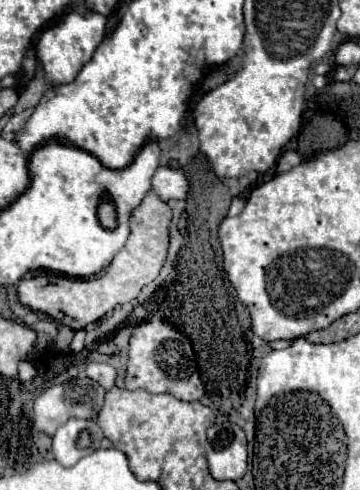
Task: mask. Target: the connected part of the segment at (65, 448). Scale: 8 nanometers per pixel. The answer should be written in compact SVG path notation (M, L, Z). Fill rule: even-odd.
M71 419L65 425L61 425L53 437L53 455L63 467L73 467L81 457L93 453L103 439L103 433L99 425L91 419ZM81 431L89 431L91 435L91 445L81 449L77 447L77 439Z

